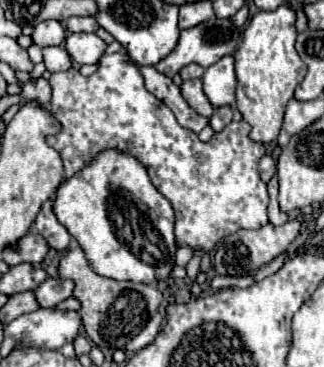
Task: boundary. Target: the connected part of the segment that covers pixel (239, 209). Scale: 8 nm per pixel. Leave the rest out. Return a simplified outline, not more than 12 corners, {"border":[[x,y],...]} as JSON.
{"border":[[125,51],[53,73],[47,143],[65,177],[109,147],[209,253],[269,223],[265,145],[209,143],[145,89]]}

